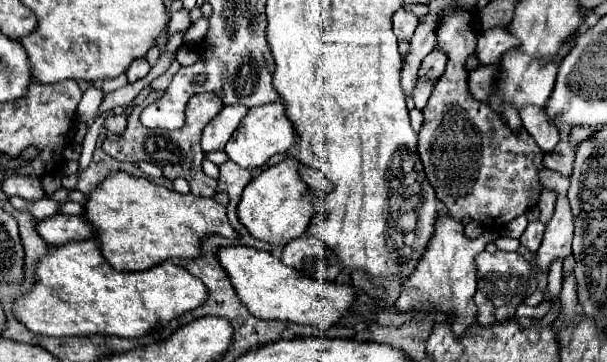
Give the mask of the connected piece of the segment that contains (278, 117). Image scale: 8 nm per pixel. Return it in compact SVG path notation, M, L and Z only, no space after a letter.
M277 101L277 103L267 103L261 107L249 109L243 123L229 139L225 153L237 165L241 165L245 169L257 169L257 167L265 165L267 159L273 157L275 153L287 153L295 143L297 143L297 133L293 133L293 125L289 125L289 119L285 117L283 101Z

